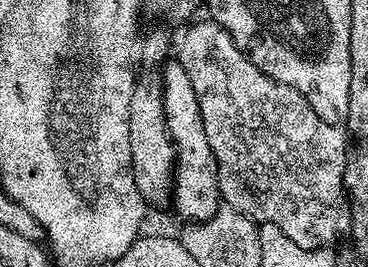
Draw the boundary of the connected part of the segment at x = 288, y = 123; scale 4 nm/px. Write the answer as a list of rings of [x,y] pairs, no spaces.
[[[211,17],[201,23],[187,24],[180,39],[178,62],[186,69],[194,97],[198,97],[198,109],[202,113],[202,126],[206,128],[206,141],[214,149],[214,161],[218,165],[220,198],[227,206],[259,225],[273,223],[302,249],[315,251],[323,243],[332,243],[339,235],[349,234],[352,222],[348,212],[348,196],[344,190],[344,174],[348,164],[348,132],[343,126],[322,121],[318,113],[290,85],[266,77],[243,49]]]

